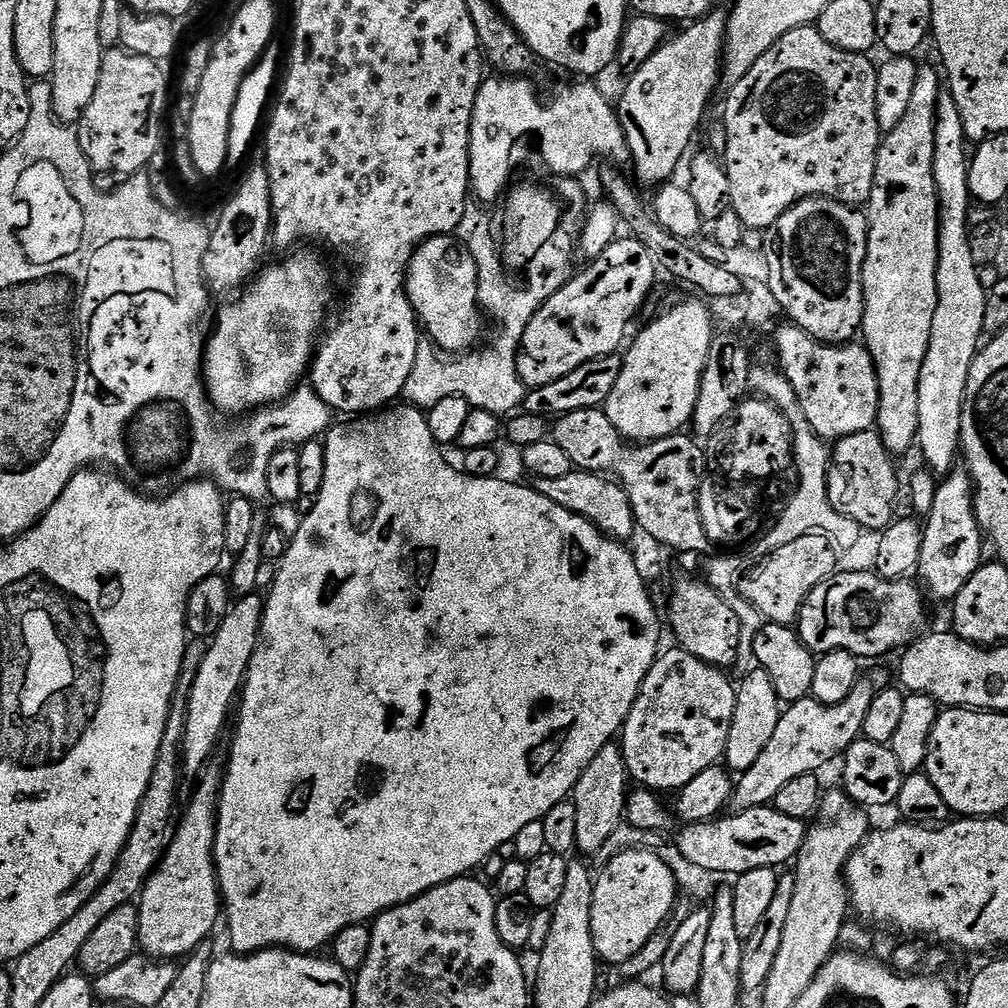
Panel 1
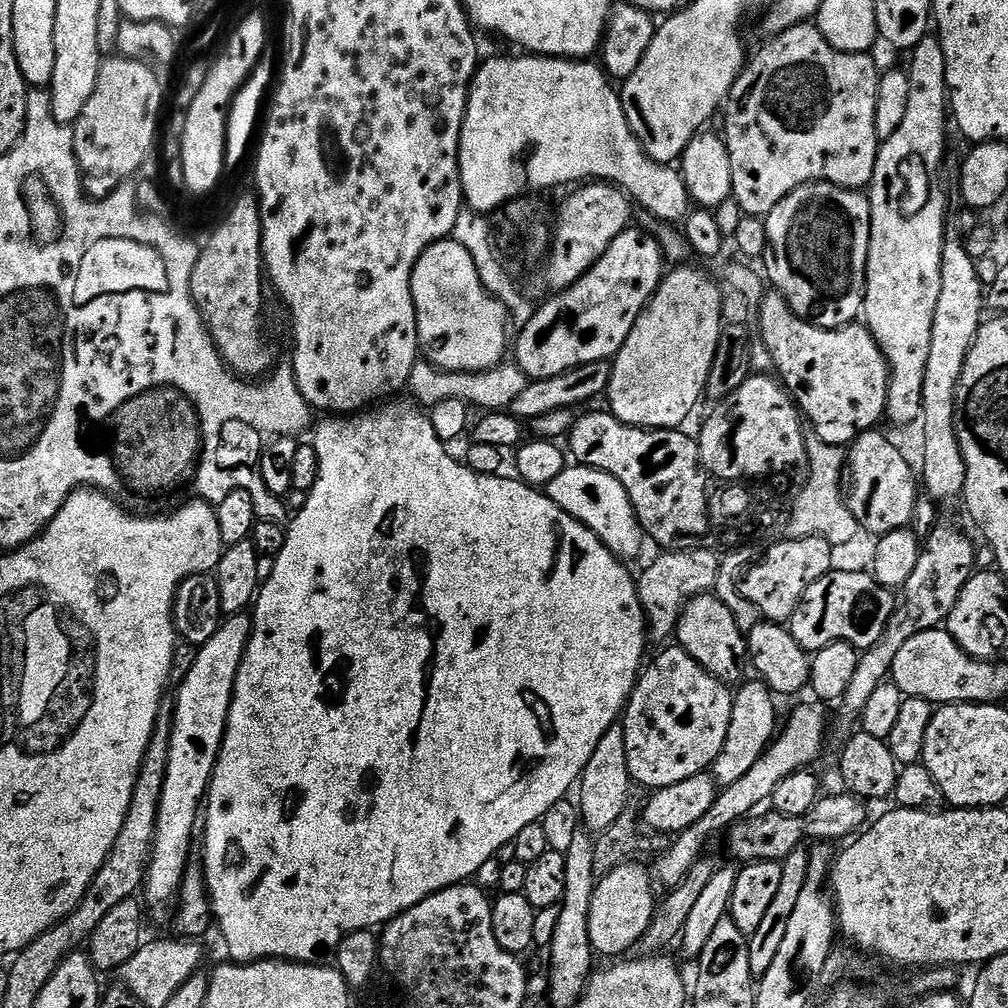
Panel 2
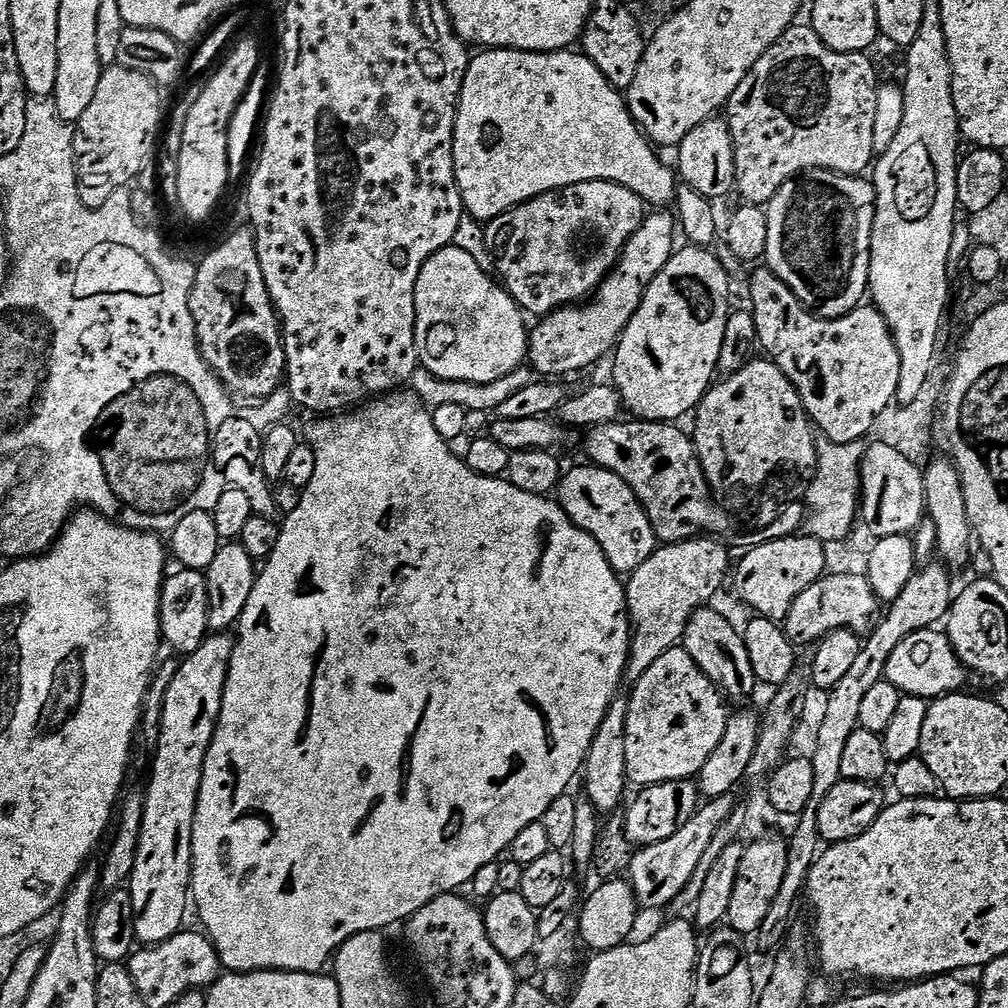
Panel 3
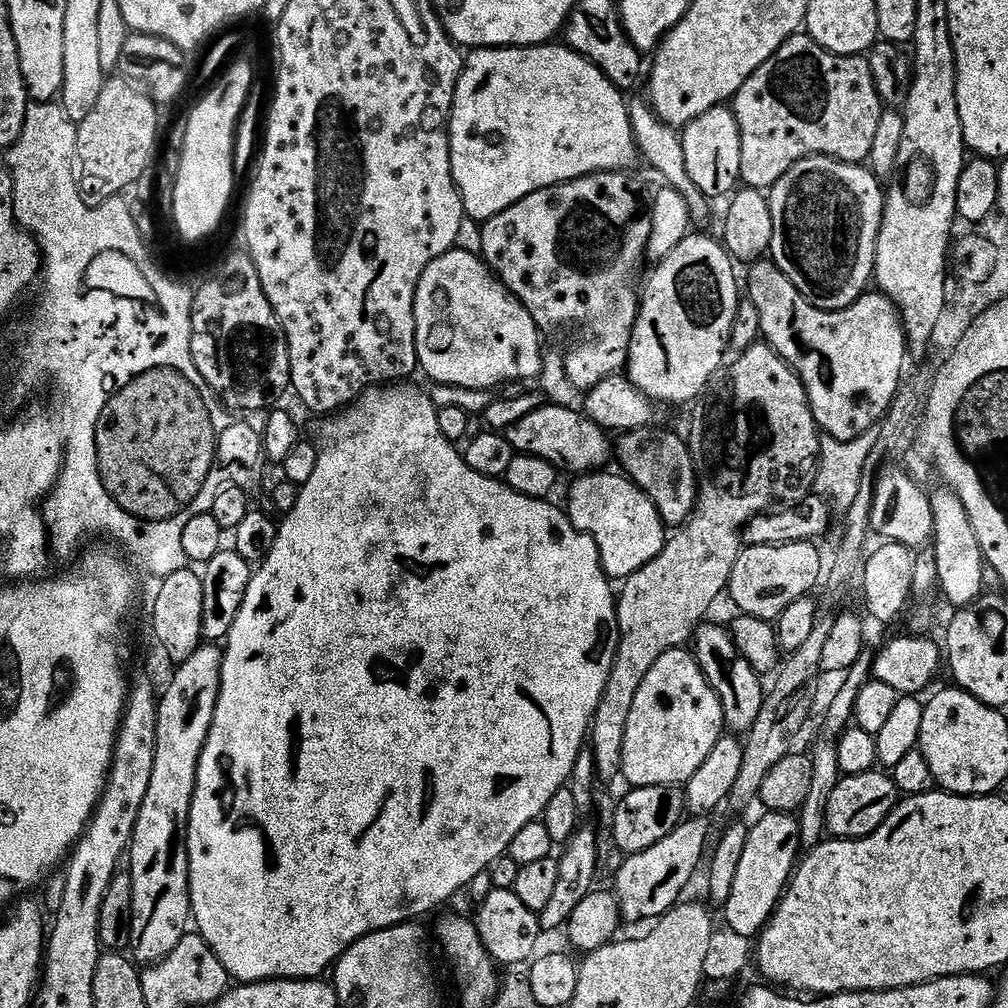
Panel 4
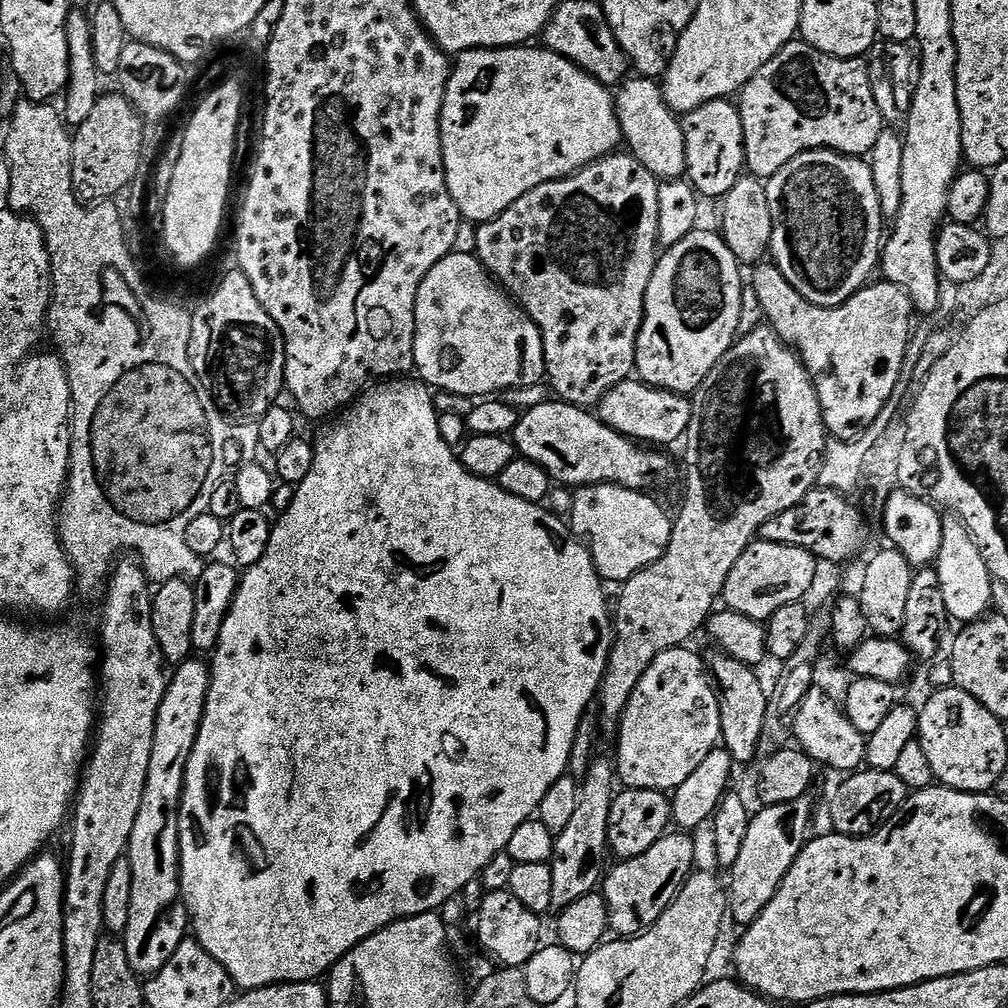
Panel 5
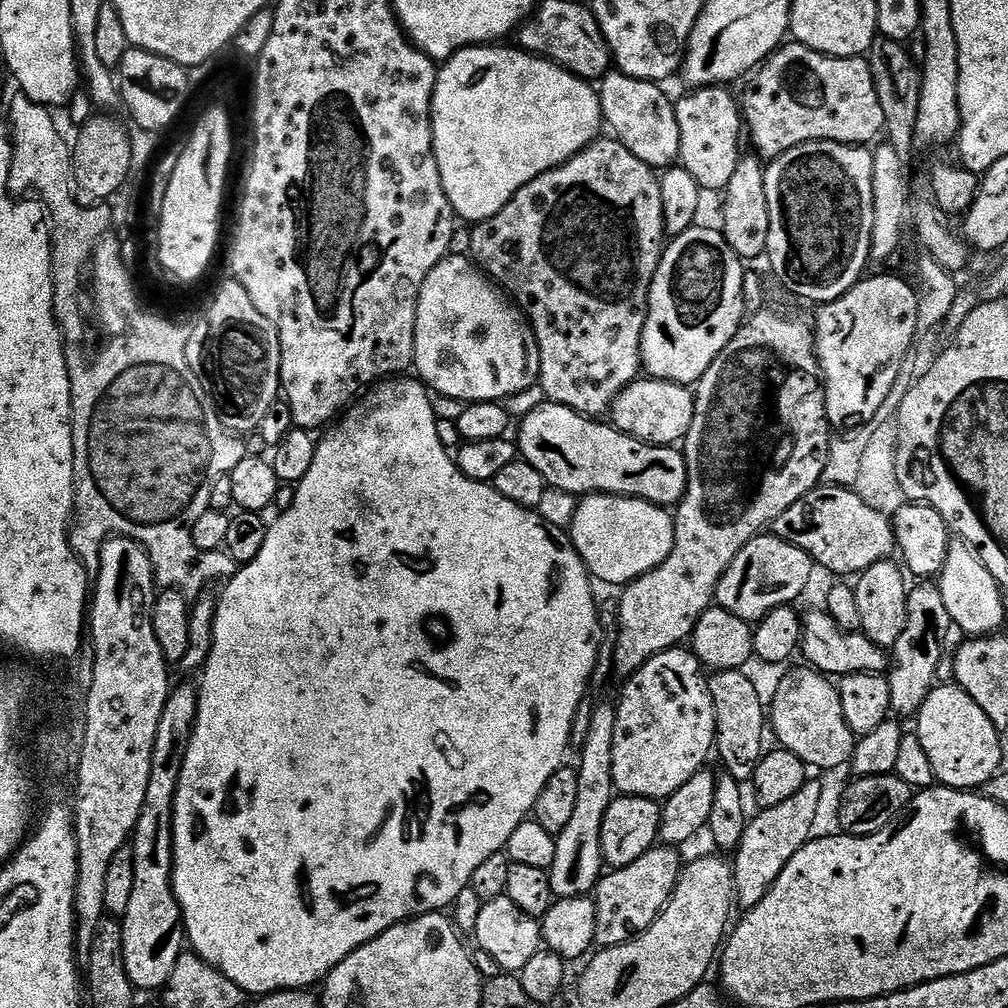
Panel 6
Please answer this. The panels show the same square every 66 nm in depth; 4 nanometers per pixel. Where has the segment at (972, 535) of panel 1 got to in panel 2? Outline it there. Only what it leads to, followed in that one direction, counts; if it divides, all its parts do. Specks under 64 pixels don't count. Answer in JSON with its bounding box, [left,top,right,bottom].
[840,523,977,728]

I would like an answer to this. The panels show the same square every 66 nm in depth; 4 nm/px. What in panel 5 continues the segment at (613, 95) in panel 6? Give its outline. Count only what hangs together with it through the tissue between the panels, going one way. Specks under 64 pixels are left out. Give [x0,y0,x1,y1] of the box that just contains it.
[614,76,687,179]

